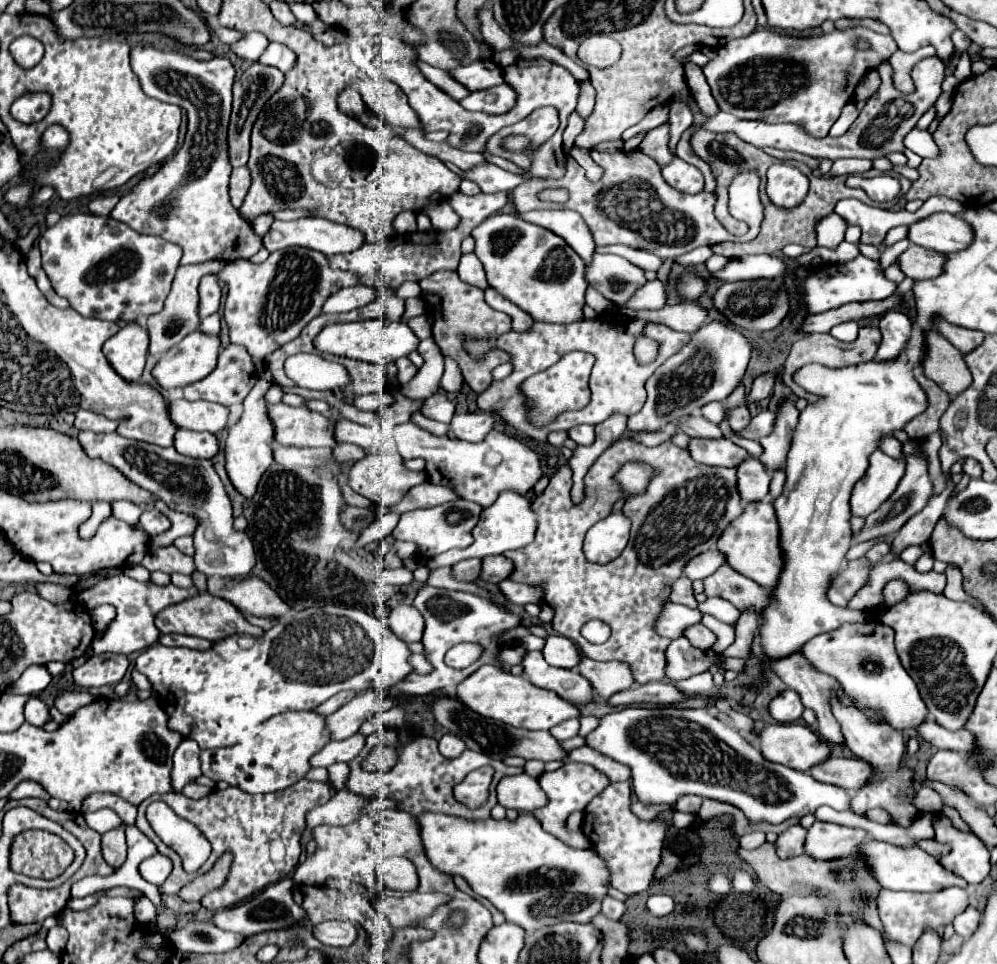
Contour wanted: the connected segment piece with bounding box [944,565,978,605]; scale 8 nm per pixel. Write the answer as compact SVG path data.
M948 565L946 577L948 577L948 585L944 589L944 595L948 599L952 599L952 601L968 601L972 605L978 603L976 599L972 599L970 595L966 595L966 591L962 589L962 573L960 573L960 569L956 565Z

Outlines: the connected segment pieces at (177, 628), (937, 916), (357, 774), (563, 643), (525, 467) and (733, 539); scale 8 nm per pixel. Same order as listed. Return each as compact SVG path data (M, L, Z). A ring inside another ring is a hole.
M196 570L191 575L192 581L196 587L200 587L200 595L192 597L192 599L186 599L178 605L170 605L166 609L162 609L158 615L156 615L156 627L160 629L160 633L182 633L182 635L194 635L194 637L202 637L202 639L210 639L210 641L220 641L224 637L230 637L234 633L250 633L254 637L262 637L264 635L264 629L260 627L254 627L250 625L242 613L238 613L238 609L224 601L224 599L218 599L218 597L212 597L204 591L206 587L206 575L202 575L200 571Z
M948 887L936 893L896 893L882 889L878 895L878 911L880 921L884 927L884 939L896 941L906 947L914 947L914 943L920 939L922 931L926 927L942 929L944 925L952 923L958 913L962 913L968 907L968 891L962 887Z
M380 729L378 733L370 735L368 741L366 741L366 747L372 751L374 747L378 745L392 745L398 753L398 761L396 765L386 771L386 773L370 773L370 771L364 771L360 767L362 759L364 757L356 757L354 761L350 761L350 777L348 777L348 783L346 783L346 789L358 793L358 795L368 795L368 797L382 797L382 799L396 799L398 801L398 809L402 811L408 811L408 813L422 813L422 811L438 811L438 813L448 813L448 815L456 815L456 817L466 817L466 819L486 819L490 817L490 809L496 805L496 797L494 797L494 787L496 783L506 777L506 775L518 775L522 773L524 769L522 767L506 767L502 761L496 761L496 759L490 759L488 755L482 755L482 753L476 753L476 751L470 751L466 749L460 757L456 759L446 759L438 753L438 745L436 745L436 739L432 737L426 737L426 735L418 735L418 737L412 737L410 741L400 741L400 731L394 731L394 729ZM482 765L490 765L494 767L494 779L492 779L492 791L490 791L490 797L488 801L482 805L482 807L476 807L476 809L470 809L466 805L460 805L460 803L450 803L450 791L456 783L464 781L464 777L482 767Z
M560 635L546 637L542 655L544 655L546 663L550 663L554 667L564 667L564 669L574 669L582 659L582 655L578 653L578 647L570 639L560 637Z
M408 421L396 425L394 439L398 445L398 453L404 461L408 459L426 461L426 475L430 483L454 487L460 499L474 501L482 507L494 503L498 493L504 489L514 489L524 495L542 477L542 457L528 445L524 445L522 441L504 431L494 429L482 443L468 443L460 439L450 439L448 435L438 437Z
M758 501L748 503L742 515L734 519L730 527L726 527L726 531L718 539L718 549L726 555L726 563L734 567L734 571L746 575L748 579L754 579L760 587L772 589L782 571L782 555L778 543L778 521L774 509L766 501Z

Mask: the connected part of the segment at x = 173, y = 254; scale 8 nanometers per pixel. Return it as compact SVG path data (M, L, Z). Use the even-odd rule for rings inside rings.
M64 215L54 227L46 229L38 239L42 251L42 267L60 297L66 297L80 315L106 319L114 323L130 323L130 321L144 321L156 311L162 311L164 299L170 295L170 287L180 267L182 249L176 243L166 239L158 239L154 235L142 235L138 231L130 231L126 223L118 223L110 217L98 215Z

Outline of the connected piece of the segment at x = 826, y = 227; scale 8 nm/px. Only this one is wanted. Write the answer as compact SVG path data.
M830 213L828 217L820 219L816 224L817 246L838 247L838 243L844 241L844 231L846 231L846 221L840 219L840 215Z

